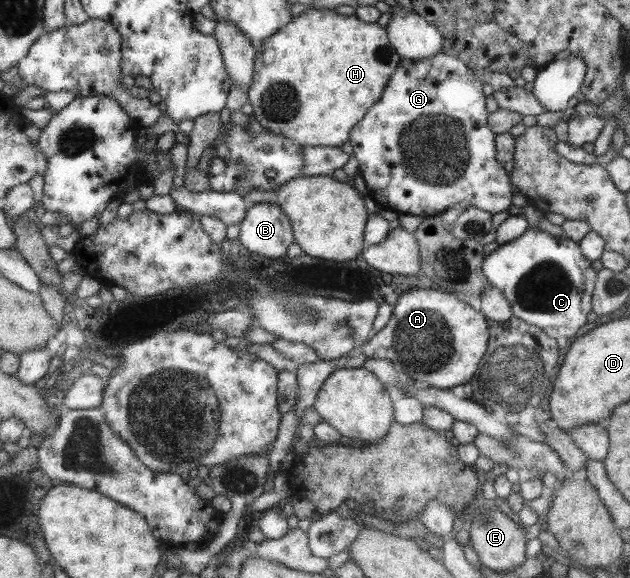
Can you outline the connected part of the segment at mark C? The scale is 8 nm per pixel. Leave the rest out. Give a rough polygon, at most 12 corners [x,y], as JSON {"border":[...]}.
{"border":[[536,228],[480,271],[514,317],[573,336],[595,270],[578,243]]}

